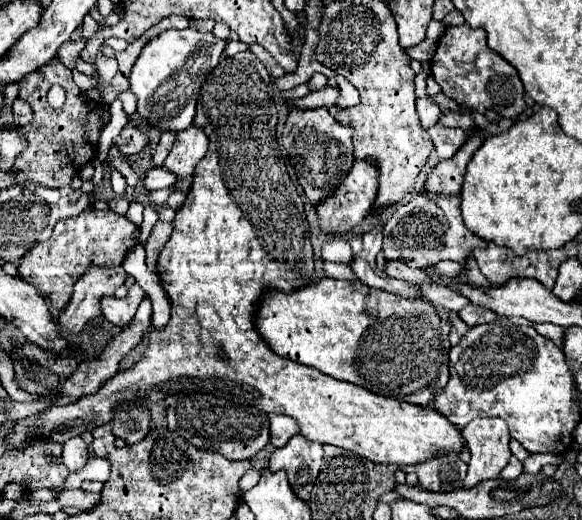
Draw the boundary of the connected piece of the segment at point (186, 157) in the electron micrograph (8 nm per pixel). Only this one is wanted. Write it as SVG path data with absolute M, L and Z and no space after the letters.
M191 126L183 130L183 134L175 136L175 144L169 150L169 156L163 164L165 170L173 172L177 176L177 182L189 178L201 158L207 154L207 136L203 130Z

